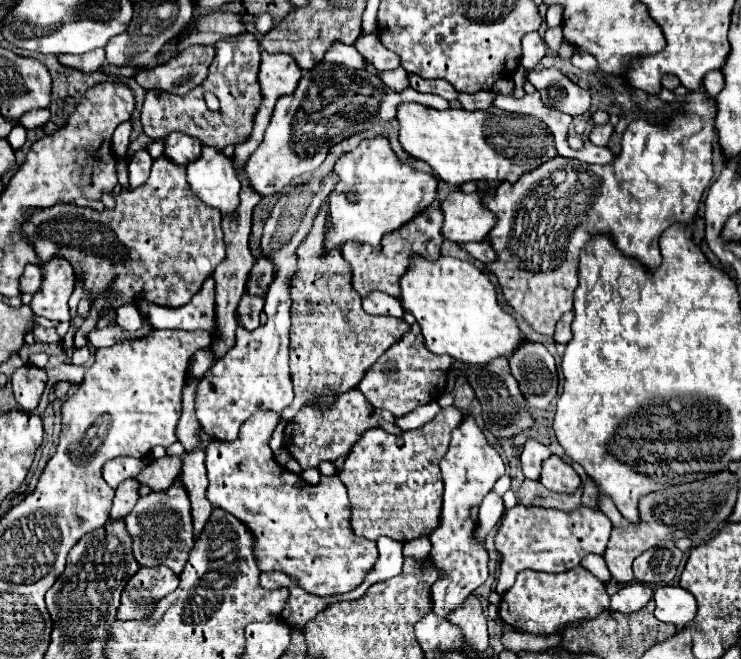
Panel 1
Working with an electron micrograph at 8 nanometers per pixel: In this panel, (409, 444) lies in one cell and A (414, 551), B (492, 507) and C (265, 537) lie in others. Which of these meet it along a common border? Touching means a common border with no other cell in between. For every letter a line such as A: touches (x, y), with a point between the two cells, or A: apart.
A: touches (415, 539)
B: apart
C: touches (349, 513)

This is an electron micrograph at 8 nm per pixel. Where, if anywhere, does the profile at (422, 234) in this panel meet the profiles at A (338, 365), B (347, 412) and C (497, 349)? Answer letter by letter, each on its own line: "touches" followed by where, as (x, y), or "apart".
A: touches (352, 273)
B: apart
C: touches (408, 266)

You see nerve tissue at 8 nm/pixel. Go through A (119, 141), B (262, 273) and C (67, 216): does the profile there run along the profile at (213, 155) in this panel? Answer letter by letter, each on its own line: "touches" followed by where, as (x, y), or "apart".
A: apart
B: apart
C: touches (200, 198)

